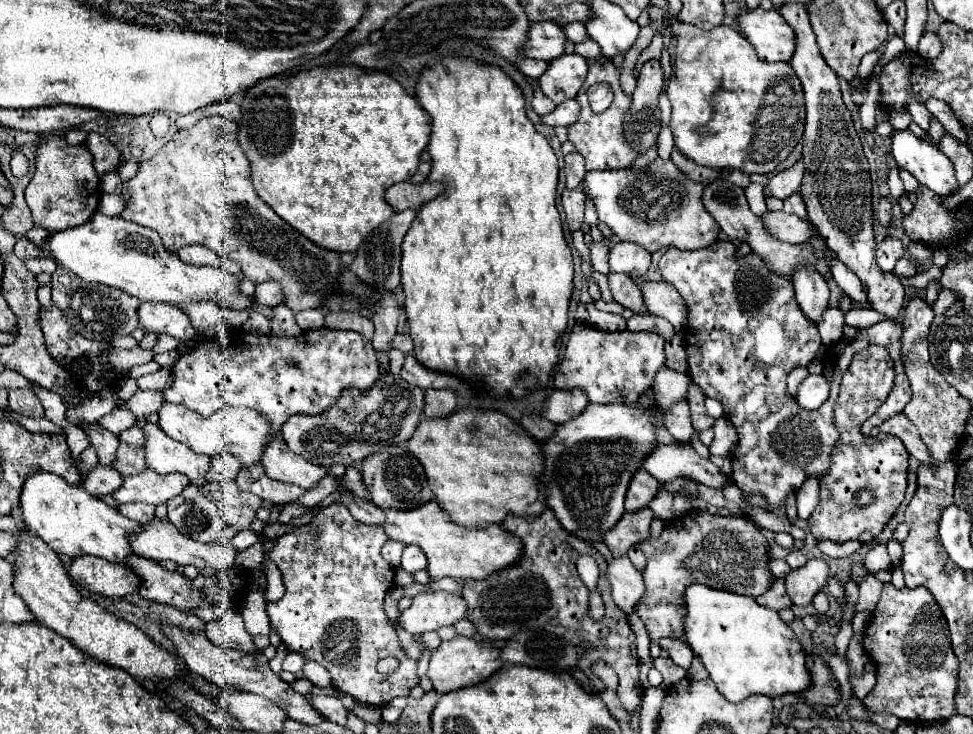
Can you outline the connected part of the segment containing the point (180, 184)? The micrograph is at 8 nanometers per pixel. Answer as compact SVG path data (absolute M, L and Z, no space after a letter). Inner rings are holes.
M211 116L199 120L193 128L179 130L173 140L163 146L151 160L139 164L139 170L131 180L123 182L119 174L107 172L101 178L101 188L107 194L121 194L127 200L121 218L155 230L169 254L177 256L177 250L181 250L183 246L201 244L215 250L219 256L237 262L247 280L257 278L259 284L267 282L269 276L281 278L279 282L287 288L285 292L289 296L285 304L293 310L293 314L307 308L323 308L325 302L335 296L341 272L339 252L311 244L309 238L295 232L283 218L273 212L273 208L269 208L269 204L257 198L257 192L249 178L249 160L237 144L237 124L229 118ZM187 142L193 142L193 154L187 154Z

